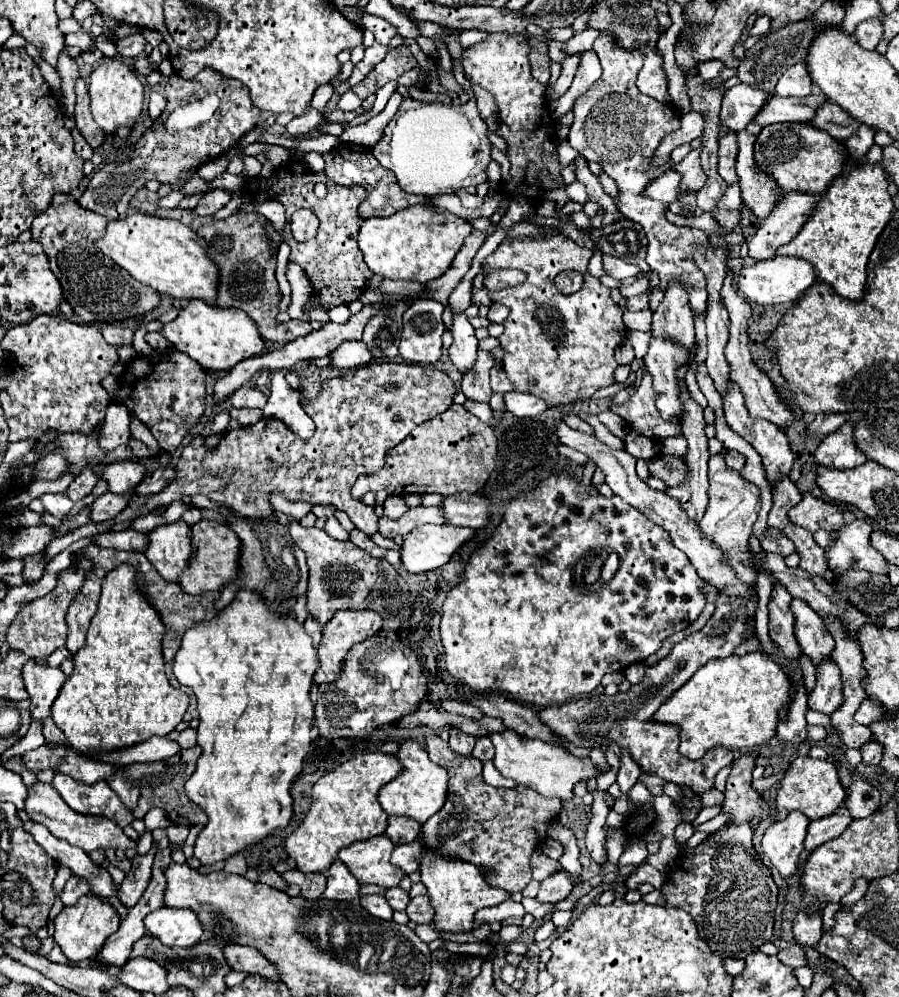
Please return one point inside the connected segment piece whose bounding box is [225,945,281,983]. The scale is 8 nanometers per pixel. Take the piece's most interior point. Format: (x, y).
(242, 958)

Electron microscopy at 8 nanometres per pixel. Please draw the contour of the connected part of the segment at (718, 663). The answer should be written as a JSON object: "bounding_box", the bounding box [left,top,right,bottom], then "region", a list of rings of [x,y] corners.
{"bounding_box":[655,651,791,759],"region":[[[753,651],[747,655],[731,655],[727,659],[715,659],[705,663],[671,699],[667,699],[659,711],[655,713],[657,721],[675,723],[681,727],[679,751],[689,759],[701,759],[707,749],[715,745],[723,745],[729,749],[753,749],[763,743],[769,743],[775,737],[779,709],[785,707],[791,699],[791,681],[785,669],[775,663],[765,651]]]}

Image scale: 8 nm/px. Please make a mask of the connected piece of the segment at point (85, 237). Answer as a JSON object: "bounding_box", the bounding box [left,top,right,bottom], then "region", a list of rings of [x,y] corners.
{"bounding_box":[31,195,161,327],"region":[[[55,195],[51,207],[43,211],[43,215],[37,215],[35,223],[31,225],[33,239],[43,245],[45,253],[49,255],[51,269],[63,285],[65,301],[83,323],[97,327],[115,325],[129,317],[145,315],[161,303],[161,295],[155,289],[141,285],[117,263],[95,249],[93,241],[105,233],[105,225],[107,217],[79,207],[71,195]]]}

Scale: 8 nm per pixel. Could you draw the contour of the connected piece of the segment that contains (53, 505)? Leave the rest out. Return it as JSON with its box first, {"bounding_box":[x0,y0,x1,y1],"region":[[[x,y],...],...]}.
{"bounding_box":[39,493,75,519],"region":[[[47,493],[47,495],[41,495],[39,499],[41,499],[45,511],[51,513],[53,517],[57,517],[57,519],[65,519],[69,515],[69,511],[73,509],[73,505],[75,505],[71,499],[67,499],[65,493],[57,493],[57,495]]]}

